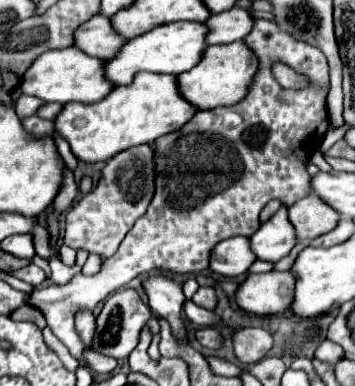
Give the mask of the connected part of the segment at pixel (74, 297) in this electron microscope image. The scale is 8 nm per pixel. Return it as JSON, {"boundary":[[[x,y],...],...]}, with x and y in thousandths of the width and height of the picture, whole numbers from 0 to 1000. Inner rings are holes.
{"boundary":[[[715,52],[710,83],[693,93],[693,114],[721,135],[732,155],[732,181],[704,223],[699,249],[659,269],[631,280],[597,280],[597,285],[558,285],[552,301],[518,321],[507,337],[479,342],[468,352],[451,352],[434,368],[434,430],[439,430],[439,492],[428,508],[428,523],[417,534],[417,549],[377,580],[377,591],[355,606],[344,622],[332,653],[304,668],[304,679],[287,689],[287,699],[270,715],[208,715],[180,741],[141,741],[141,746],[107,746],[85,762],[79,782],[85,793],[107,798],[130,834],[141,839],[146,860],[192,896],[197,917],[237,938],[237,886],[225,886],[225,870],[208,850],[208,819],[214,803],[265,803],[276,782],[287,782],[315,756],[349,746],[372,720],[383,720],[400,705],[423,699],[485,699],[485,705],[569,705],[592,689],[592,658],[597,637],[614,627],[665,611],[704,617],[732,591],[732,544],[761,518],[789,518],[800,534],[823,534],[845,513],[868,508],[879,497],[873,466],[879,456],[862,446],[868,404],[896,378],[896,332],[907,321],[907,358],[918,332],[930,326],[924,290],[918,290],[918,244],[930,233],[930,202],[924,202],[924,161],[890,119],[868,119],[862,109],[845,109],[823,98],[817,88],[800,88],[777,62],[755,52]],[[777,161],[800,161],[823,171],[839,192],[868,197],[873,223],[845,233],[800,233],[777,212],[766,192],[766,171]],[[665,290],[676,295],[682,316],[670,326],[631,326],[631,295]]]}

